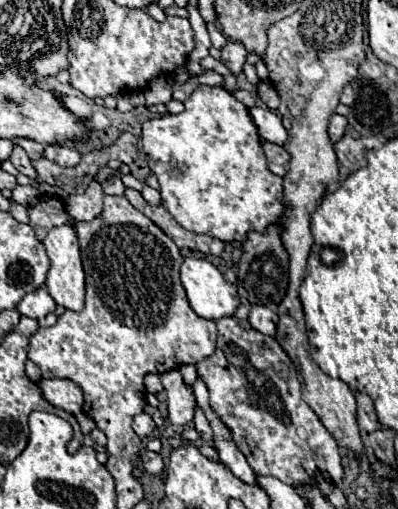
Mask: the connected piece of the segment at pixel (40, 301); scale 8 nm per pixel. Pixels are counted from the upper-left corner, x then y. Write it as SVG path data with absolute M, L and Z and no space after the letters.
M38 288L30 294L26 294L20 304L18 304L18 312L22 316L28 316L28 318L34 318L34 320L40 320L48 314L52 314L56 310L56 302L54 298L48 294L46 288Z

